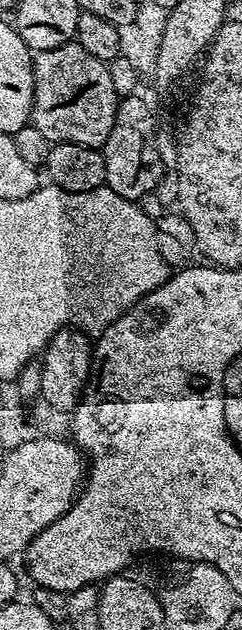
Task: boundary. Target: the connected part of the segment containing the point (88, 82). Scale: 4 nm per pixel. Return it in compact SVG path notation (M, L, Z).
M71 42L64 46L56 46L52 50L44 50L37 53L33 57L34 61L34 105L30 108L32 123L40 130L40 134L44 134L44 138L48 138L54 144L79 144L80 146L88 146L89 148L101 149L102 143L108 138L108 134L112 130L112 122L116 118L116 110L118 109L118 101L120 97L116 94L116 90L112 86L112 74L110 73L107 61L100 58L92 58L92 54L88 54L88 50L81 48L77 42Z

